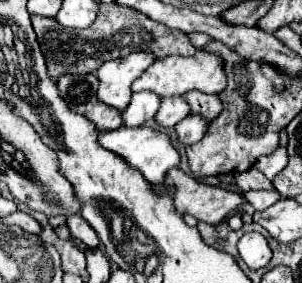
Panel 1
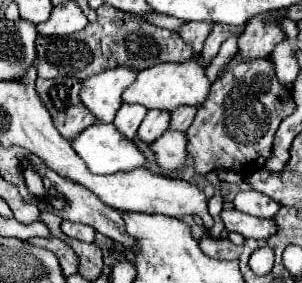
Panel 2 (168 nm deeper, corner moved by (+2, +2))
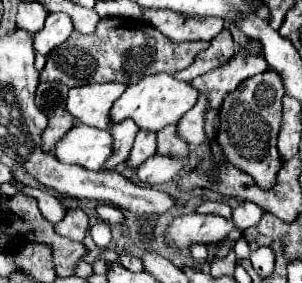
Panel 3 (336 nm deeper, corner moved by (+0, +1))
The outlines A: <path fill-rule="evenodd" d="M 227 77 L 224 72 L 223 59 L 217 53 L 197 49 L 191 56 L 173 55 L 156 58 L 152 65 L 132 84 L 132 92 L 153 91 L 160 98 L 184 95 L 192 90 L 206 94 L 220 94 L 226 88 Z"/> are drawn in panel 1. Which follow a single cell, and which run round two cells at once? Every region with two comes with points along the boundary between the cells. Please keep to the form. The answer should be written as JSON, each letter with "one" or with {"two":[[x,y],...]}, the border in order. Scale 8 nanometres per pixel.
{"A":"one"}

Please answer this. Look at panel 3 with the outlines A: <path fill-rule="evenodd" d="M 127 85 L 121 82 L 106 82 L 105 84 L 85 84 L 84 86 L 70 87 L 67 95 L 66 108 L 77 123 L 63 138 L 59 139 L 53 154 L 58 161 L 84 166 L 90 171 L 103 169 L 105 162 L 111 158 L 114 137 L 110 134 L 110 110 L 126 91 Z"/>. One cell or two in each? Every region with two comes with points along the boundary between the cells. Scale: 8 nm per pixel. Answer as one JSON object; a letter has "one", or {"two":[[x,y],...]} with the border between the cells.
{"A":{"two":[[77,123],[81,122],[108,130]]}}

